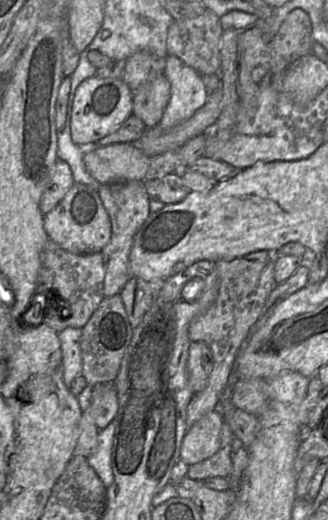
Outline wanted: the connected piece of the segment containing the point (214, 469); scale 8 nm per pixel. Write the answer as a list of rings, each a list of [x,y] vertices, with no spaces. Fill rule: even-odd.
[[[223,423],[220,432],[220,446],[211,457],[189,466],[187,477],[205,481],[209,477],[228,477],[232,471],[231,446],[235,435],[228,423]]]

